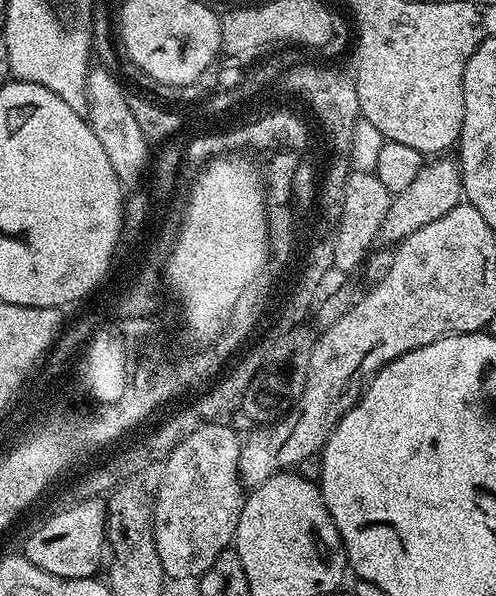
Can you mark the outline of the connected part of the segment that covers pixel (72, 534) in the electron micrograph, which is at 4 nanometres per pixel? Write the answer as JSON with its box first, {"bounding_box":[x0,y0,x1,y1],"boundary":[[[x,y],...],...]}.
{"bounding_box":[23,498,107,578],"boundary":[[[88,498],[85,502],[73,502],[66,510],[53,514],[38,530],[29,534],[25,542],[23,557],[31,560],[37,568],[43,568],[43,572],[51,572],[55,576],[64,578],[91,578],[98,572],[97,565],[102,565],[103,555],[107,550],[107,539],[105,536],[105,507],[106,503],[101,498]]]}

